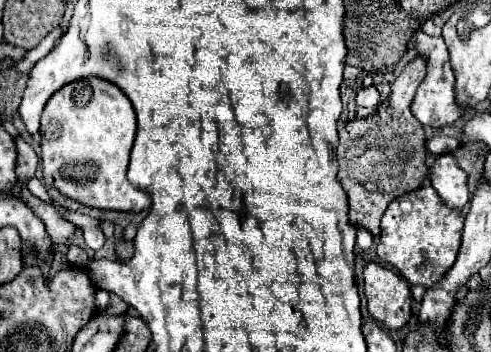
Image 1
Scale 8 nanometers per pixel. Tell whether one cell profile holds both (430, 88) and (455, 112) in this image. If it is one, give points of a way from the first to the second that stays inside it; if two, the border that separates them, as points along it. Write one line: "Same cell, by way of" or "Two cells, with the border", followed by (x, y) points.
Same cell, by way of (444, 90), (445, 112)

